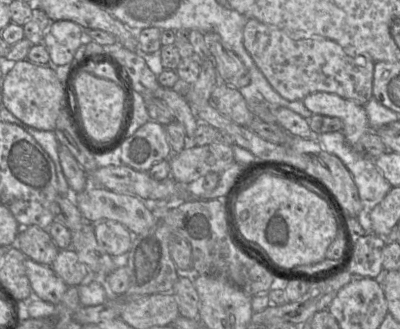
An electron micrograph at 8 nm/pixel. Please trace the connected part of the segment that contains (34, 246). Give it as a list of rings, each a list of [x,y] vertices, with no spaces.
[[[37,226],[21,228],[16,246],[26,258],[45,266],[51,266],[59,252],[49,232]]]

